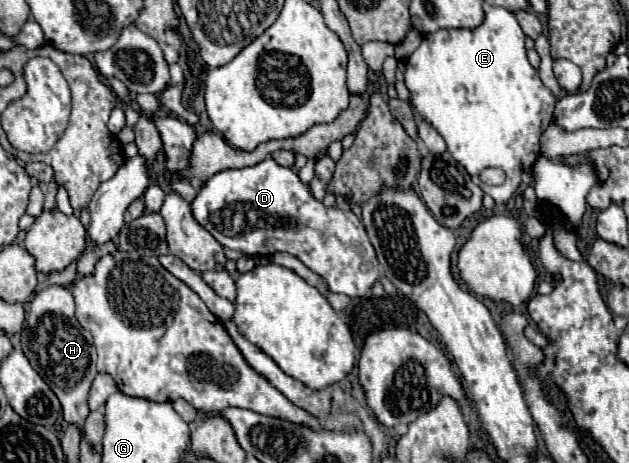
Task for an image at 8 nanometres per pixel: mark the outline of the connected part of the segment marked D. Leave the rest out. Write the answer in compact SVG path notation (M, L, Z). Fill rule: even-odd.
M267 157L265 161L261 161L261 163L253 165L253 167L227 169L227 171L221 171L221 173L217 173L217 175L213 175L213 177L205 183L205 187L199 189L199 195L197 195L197 199L191 203L191 209L193 209L195 219L197 219L223 247L229 247L229 249L235 249L235 251L243 251L243 253L247 253L247 255L267 255L267 257L271 255L271 251L287 251L287 253L295 255L297 259L301 259L313 273L317 273L317 275L327 283L329 291L333 291L333 293L343 293L343 295L349 295L349 297L363 297L363 295L373 287L373 283L379 279L379 261L377 261L377 257L375 257L375 249L373 249L373 245L369 243L369 237L367 237L367 233L365 233L365 227L363 227L361 219L359 219L353 211L343 211L343 209L339 209L337 205L333 205L333 207L323 205L319 199L313 197L309 183L303 183L303 181L297 177L297 173L295 173L293 169L287 169L287 167L277 165L271 157Z

